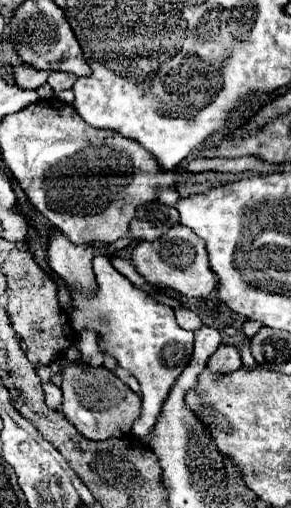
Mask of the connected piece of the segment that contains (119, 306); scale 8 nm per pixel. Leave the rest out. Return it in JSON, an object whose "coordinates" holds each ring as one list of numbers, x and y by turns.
{"coordinates":[[93,257,93,271,97,281,95,295,85,295,79,289,71,289,71,309,69,317,75,331,95,331,99,337,99,347,103,353,115,357,121,369,137,377,141,385,141,419,133,425,133,435,139,441,147,441,167,391,181,375,193,353,194,332,180,328,175,319,175,311,165,303,159,303,147,291,135,287,127,277,113,269,109,257]]}

